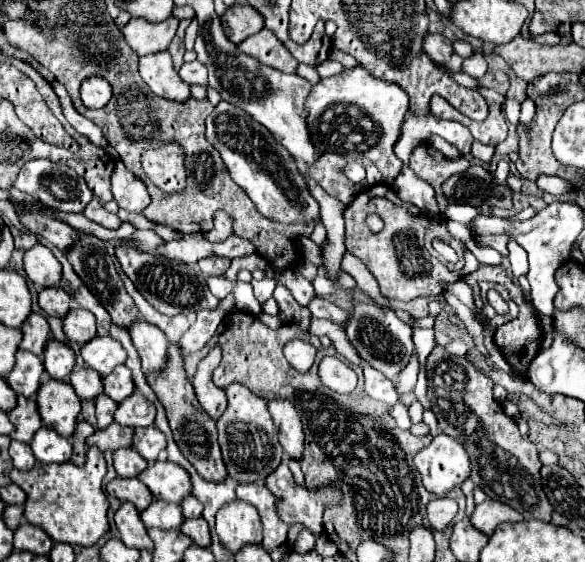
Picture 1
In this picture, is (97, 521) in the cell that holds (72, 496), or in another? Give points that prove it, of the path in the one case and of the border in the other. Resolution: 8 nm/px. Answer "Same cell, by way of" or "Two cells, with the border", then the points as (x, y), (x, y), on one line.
Same cell, by way of (88, 503)

